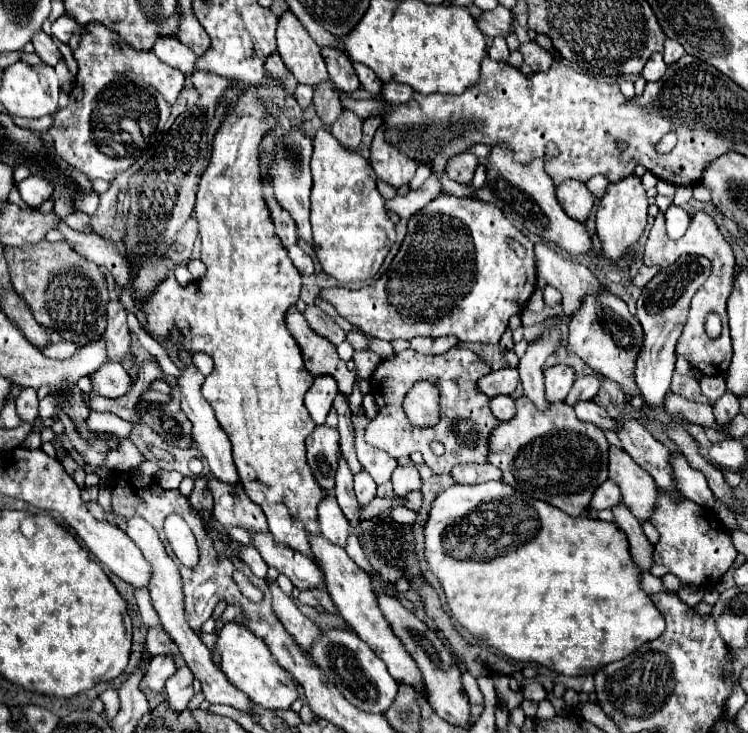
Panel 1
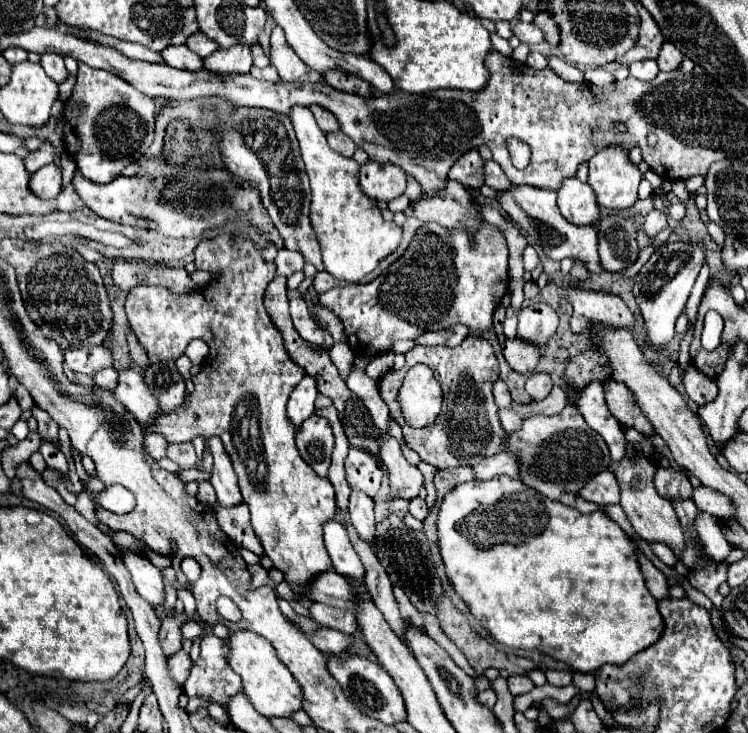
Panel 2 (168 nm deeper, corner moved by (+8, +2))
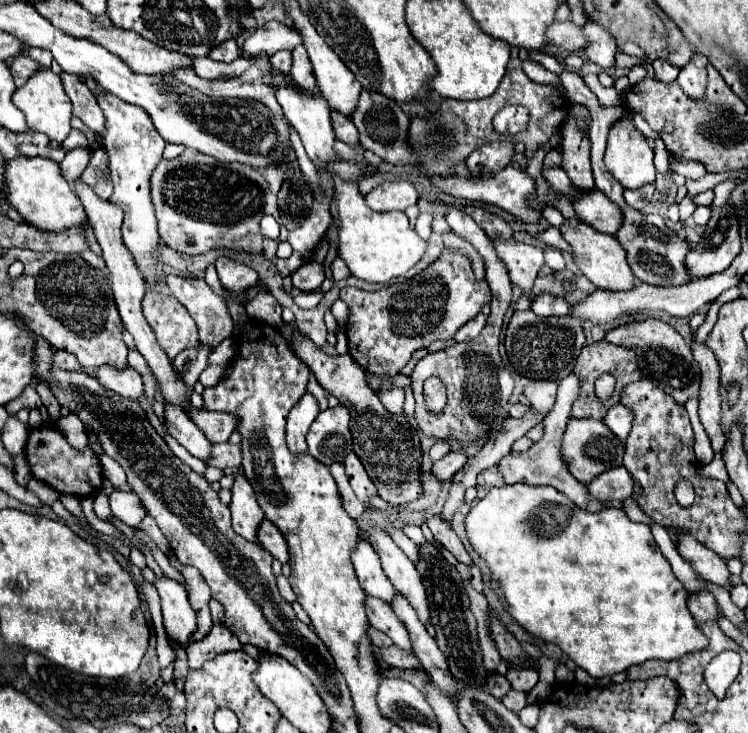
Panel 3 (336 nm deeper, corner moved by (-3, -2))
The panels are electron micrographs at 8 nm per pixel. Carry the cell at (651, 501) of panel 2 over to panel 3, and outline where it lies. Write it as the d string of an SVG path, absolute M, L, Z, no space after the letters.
M678 535L680 543L678 543L678 553L710 583L716 583L724 589L732 589L730 585L730 571L724 563L724 559L720 559L714 551L710 551L708 547L696 543L696 539L692 539L690 535Z

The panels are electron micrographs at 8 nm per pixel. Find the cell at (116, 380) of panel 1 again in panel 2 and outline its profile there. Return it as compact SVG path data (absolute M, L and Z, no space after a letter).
M123 369L119 371L119 379L115 389L111 389L113 397L117 401L121 401L125 405L125 409L129 409L135 419L143 425L149 425L155 421L155 417L159 415L159 407L157 401L153 399L153 395L149 393L143 375L139 375L133 369Z

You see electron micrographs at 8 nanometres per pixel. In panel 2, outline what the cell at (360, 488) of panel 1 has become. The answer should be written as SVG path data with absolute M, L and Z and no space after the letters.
M359 489L351 491L349 497L349 517L353 527L357 527L357 533L361 533L361 539L367 543L373 543L373 531L375 531L375 515L373 515L373 499L365 495Z

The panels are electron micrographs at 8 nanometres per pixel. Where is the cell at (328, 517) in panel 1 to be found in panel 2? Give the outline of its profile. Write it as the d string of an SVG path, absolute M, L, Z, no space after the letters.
M329 519L323 523L323 537L327 553L333 561L333 569L339 575L363 579L363 563L359 555L353 551L345 527L337 519Z

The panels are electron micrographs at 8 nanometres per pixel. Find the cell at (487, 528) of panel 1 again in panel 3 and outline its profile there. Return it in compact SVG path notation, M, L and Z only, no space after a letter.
M504 485L504 487L494 487L482 501L478 501L472 507L472 511L466 517L466 531L468 531L472 547L480 553L480 557L490 567L492 577L496 579L494 587L498 587L498 593L504 597L504 601L510 607L510 615L520 623L520 627L524 627L534 637L556 643L564 653L568 653L568 657L578 667L588 671L592 677L608 677L608 675L626 671L632 665L642 665L644 661L650 661L650 659L678 659L686 653L702 651L704 647L708 647L708 639L702 635L702 631L698 629L698 623L694 621L692 613L686 607L690 593L674 577L668 559L660 553L658 545L654 543L650 527L644 523L632 522L622 509L607 508L591 513L576 507L568 497L560 495L552 487Z

